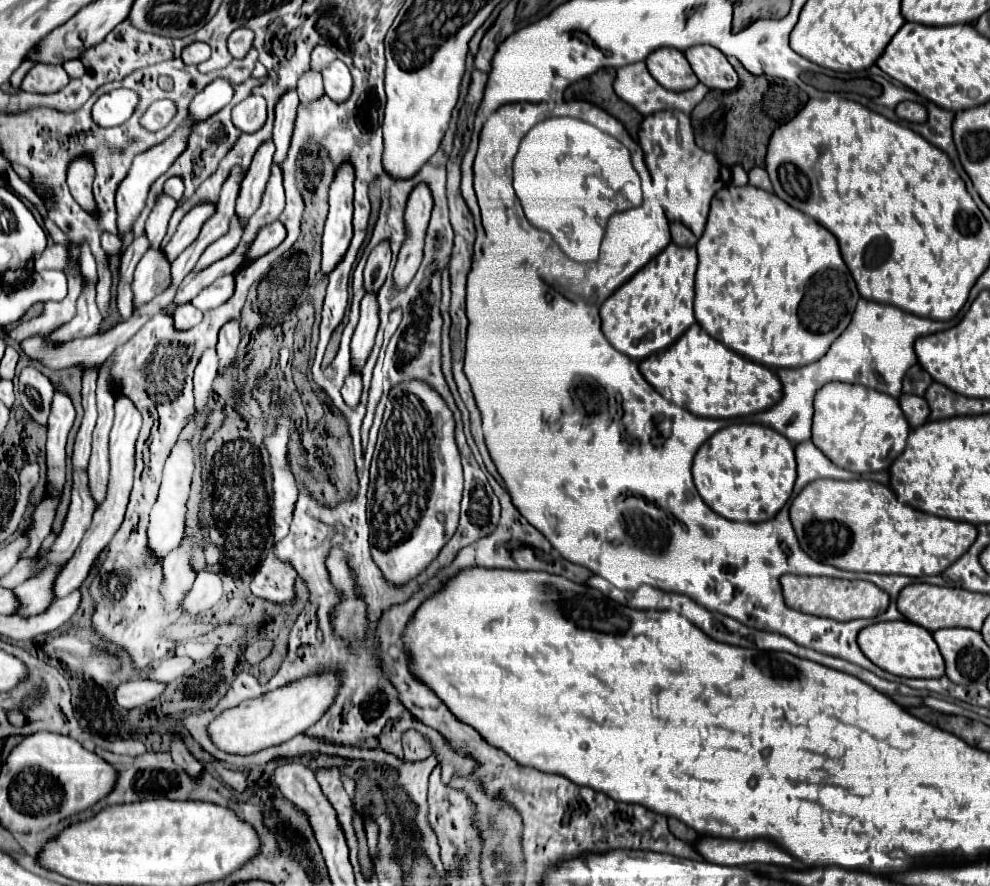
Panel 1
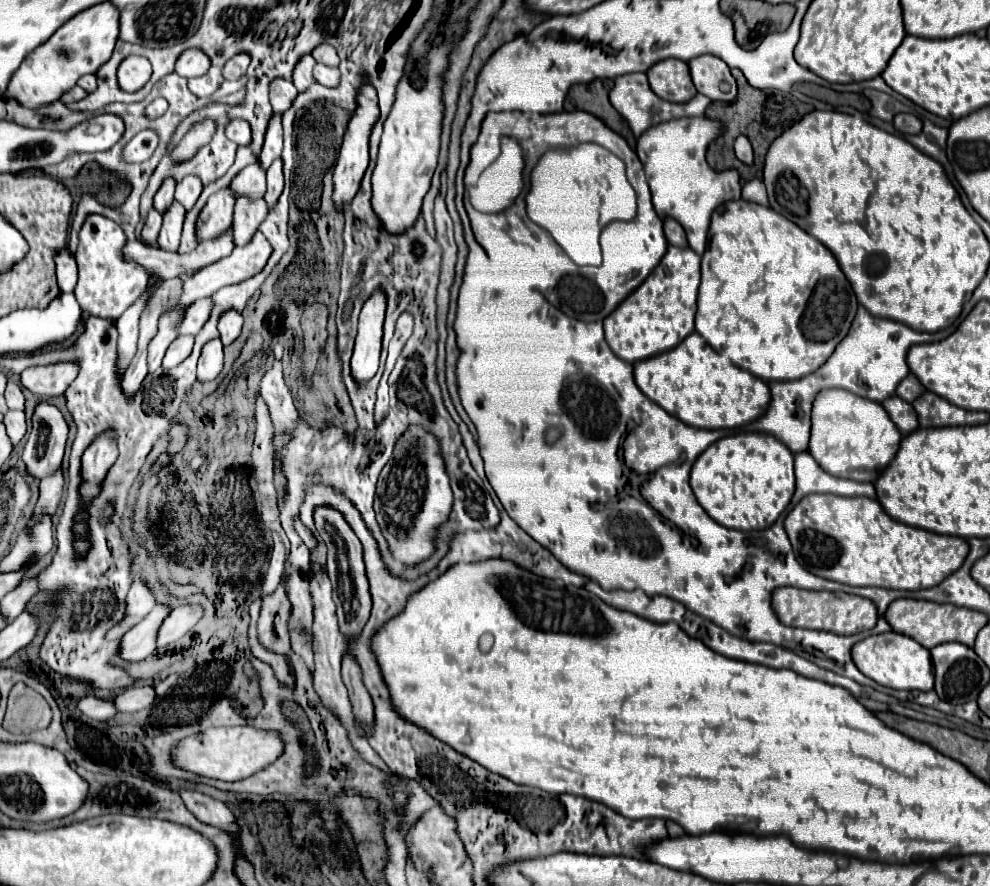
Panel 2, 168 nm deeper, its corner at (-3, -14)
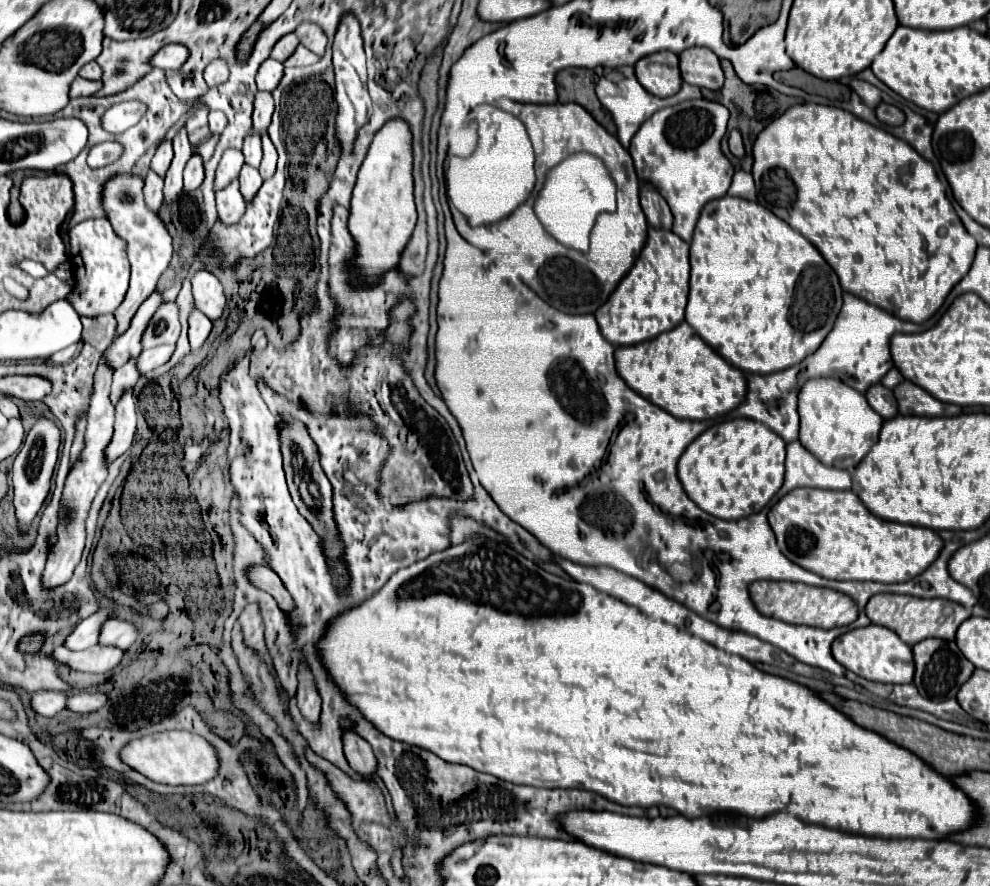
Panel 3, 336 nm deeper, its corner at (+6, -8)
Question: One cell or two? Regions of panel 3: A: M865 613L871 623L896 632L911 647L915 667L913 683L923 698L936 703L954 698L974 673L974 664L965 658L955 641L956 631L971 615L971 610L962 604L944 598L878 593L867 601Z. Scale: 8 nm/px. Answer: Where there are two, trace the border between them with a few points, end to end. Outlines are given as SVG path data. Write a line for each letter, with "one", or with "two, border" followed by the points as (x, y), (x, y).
A: two, border (954, 641), (938, 637), (926, 637), (910, 646)

